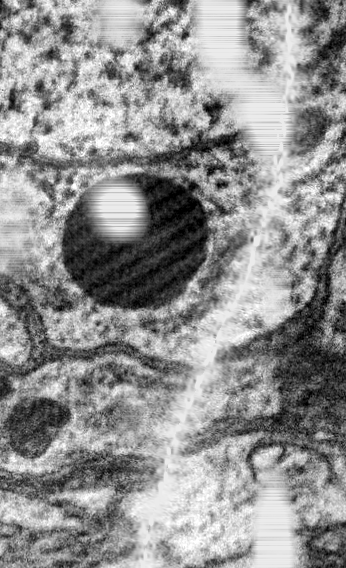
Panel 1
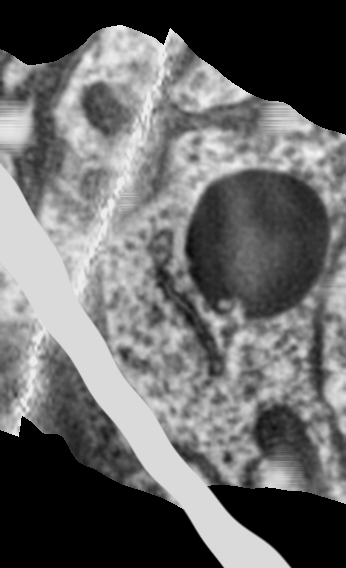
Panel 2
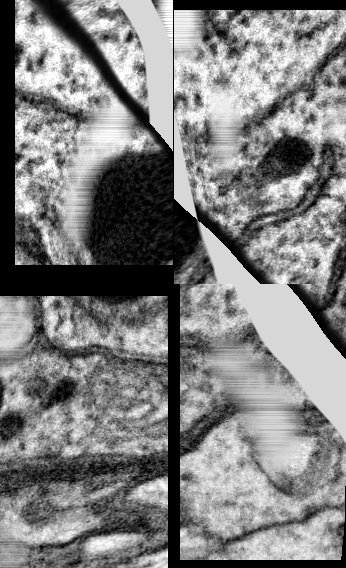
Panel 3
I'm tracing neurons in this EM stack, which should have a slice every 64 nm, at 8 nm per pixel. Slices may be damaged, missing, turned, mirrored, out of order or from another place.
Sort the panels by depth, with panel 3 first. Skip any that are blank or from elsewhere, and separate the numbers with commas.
3, 1, 2

